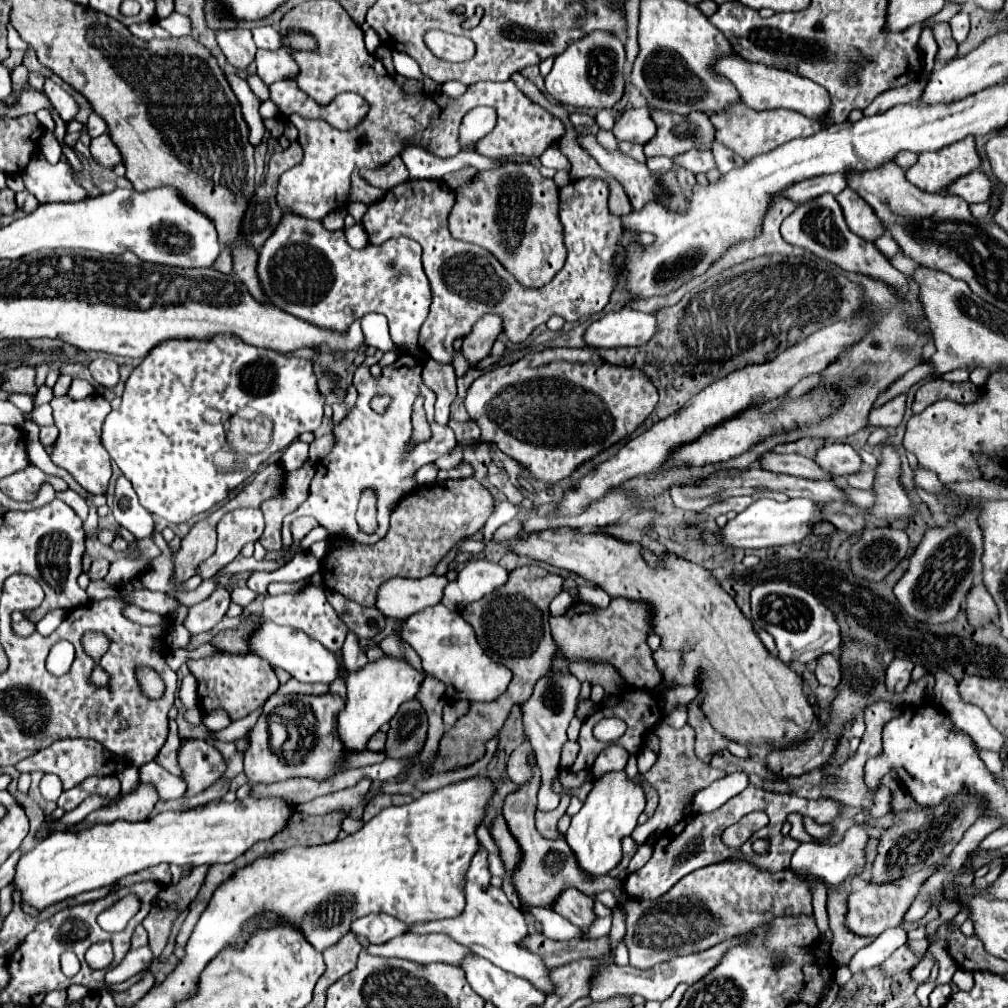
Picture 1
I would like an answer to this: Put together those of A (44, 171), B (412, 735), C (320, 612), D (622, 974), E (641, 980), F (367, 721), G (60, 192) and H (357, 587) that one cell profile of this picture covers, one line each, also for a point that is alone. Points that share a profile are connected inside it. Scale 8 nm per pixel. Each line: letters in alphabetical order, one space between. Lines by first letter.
A G
B
C
D E
F
H

